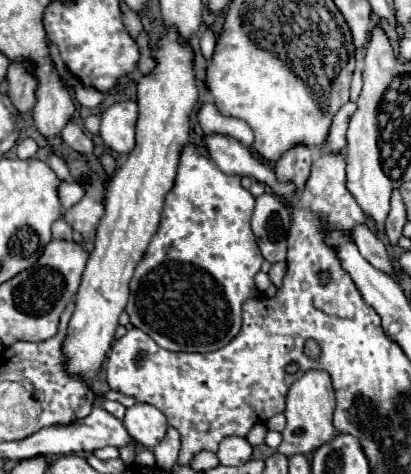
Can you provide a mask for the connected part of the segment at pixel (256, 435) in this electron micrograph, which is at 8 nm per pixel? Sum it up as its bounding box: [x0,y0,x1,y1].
[246,425,268,445]

